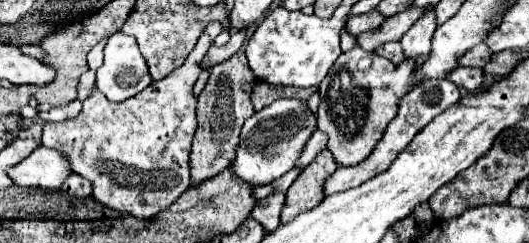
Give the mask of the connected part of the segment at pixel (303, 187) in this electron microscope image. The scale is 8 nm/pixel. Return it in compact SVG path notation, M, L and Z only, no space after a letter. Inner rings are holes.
M323 151L317 155L317 159L303 169L303 173L297 177L297 181L287 191L287 201L281 211L281 223L289 223L289 219L295 219L301 211L307 211L309 207L315 207L325 199L323 185L329 175L333 175L337 169L337 163L329 151Z

